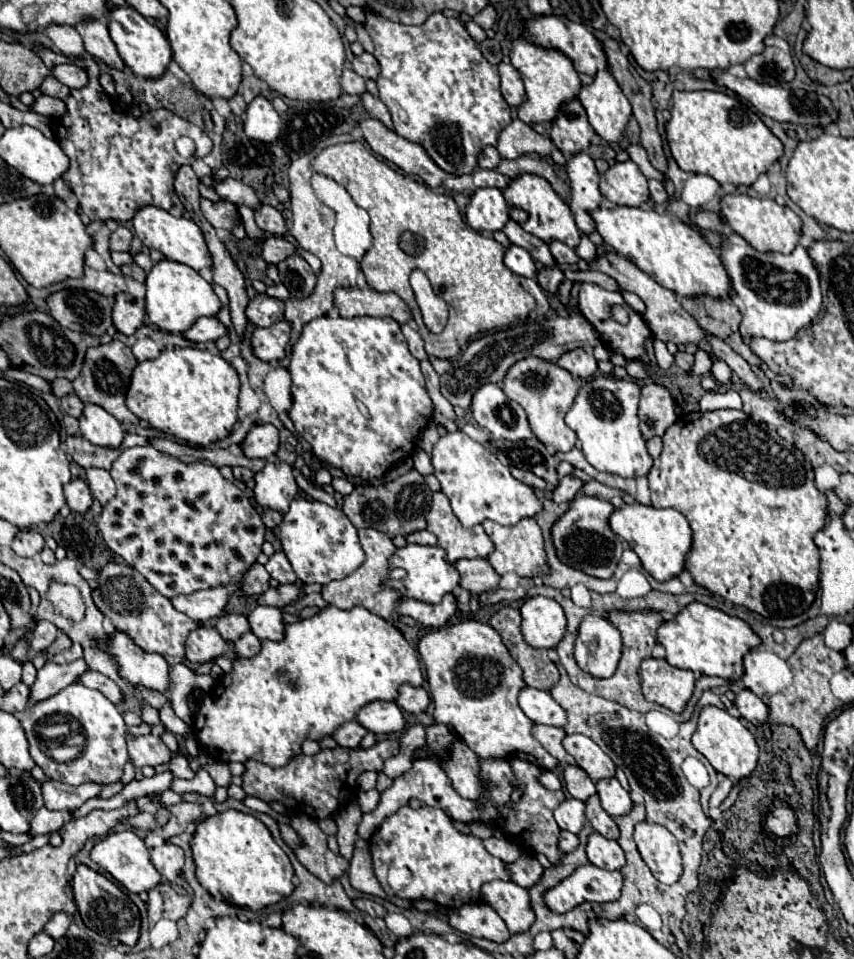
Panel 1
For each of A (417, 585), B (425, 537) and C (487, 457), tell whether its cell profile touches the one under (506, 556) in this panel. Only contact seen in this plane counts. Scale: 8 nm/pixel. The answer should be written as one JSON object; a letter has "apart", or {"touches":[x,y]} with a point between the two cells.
{"A":"apart","B":"apart","C":{"touches":[509,524]}}

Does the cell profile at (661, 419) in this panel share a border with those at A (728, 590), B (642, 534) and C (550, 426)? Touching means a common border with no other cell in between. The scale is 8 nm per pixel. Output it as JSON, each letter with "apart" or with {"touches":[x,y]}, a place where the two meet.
{"A":{"touches":[670,425]},"B":"apart","C":"apart"}

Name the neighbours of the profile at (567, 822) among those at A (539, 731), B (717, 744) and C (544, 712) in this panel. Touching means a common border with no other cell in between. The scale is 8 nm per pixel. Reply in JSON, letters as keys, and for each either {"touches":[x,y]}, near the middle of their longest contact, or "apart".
{"A":"apart","B":"apart","C":"apart"}

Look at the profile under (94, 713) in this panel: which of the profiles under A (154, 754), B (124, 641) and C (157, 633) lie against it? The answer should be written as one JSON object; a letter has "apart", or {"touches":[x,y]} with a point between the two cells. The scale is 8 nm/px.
{"A":{"touches":[127,747]},"B":"apart","C":"apart"}

